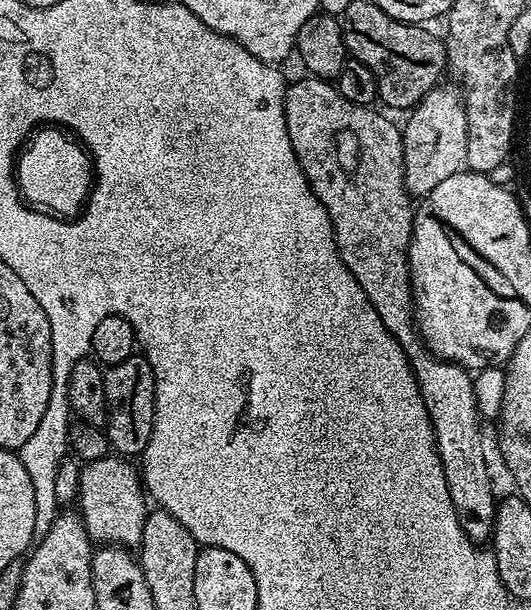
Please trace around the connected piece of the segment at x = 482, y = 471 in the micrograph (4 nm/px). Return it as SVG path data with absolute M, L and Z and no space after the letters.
M304 76L301 82L293 86L291 83L285 89L284 111L290 144L298 156L300 170L306 176L309 188L330 216L341 260L346 268L350 268L354 280L358 280L358 288L362 288L366 300L374 312L378 312L378 320L382 320L385 328L395 336L412 365L418 392L422 392L426 412L436 433L438 456L442 460L442 472L446 472L446 488L450 488L454 512L470 541L487 543L496 523L498 494L492 491L492 474L488 471L488 458L484 455L484 438L480 435L482 419L476 404L474 378L464 367L445 358L437 358L425 346L414 321L412 281L408 271L414 202L404 183L404 136L401 127L395 126L387 118L387 113L379 114L372 106L350 104L350 100L343 98L331 81L311 76Z

